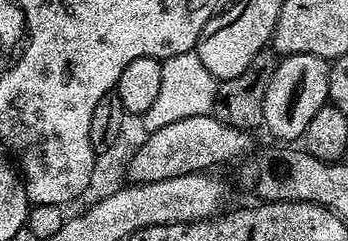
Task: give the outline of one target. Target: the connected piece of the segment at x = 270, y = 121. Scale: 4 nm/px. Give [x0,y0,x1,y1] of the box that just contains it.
[263,54,330,142]

